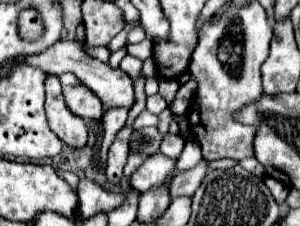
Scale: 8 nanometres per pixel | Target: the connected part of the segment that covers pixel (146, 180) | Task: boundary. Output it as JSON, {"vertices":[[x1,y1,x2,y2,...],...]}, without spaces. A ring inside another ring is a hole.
{"vertices":[[157,154,157,156,149,156,149,160,143,162,143,166,133,174,131,178,131,186,139,192,147,192,151,188,161,186,169,176,175,174,175,160]]}

